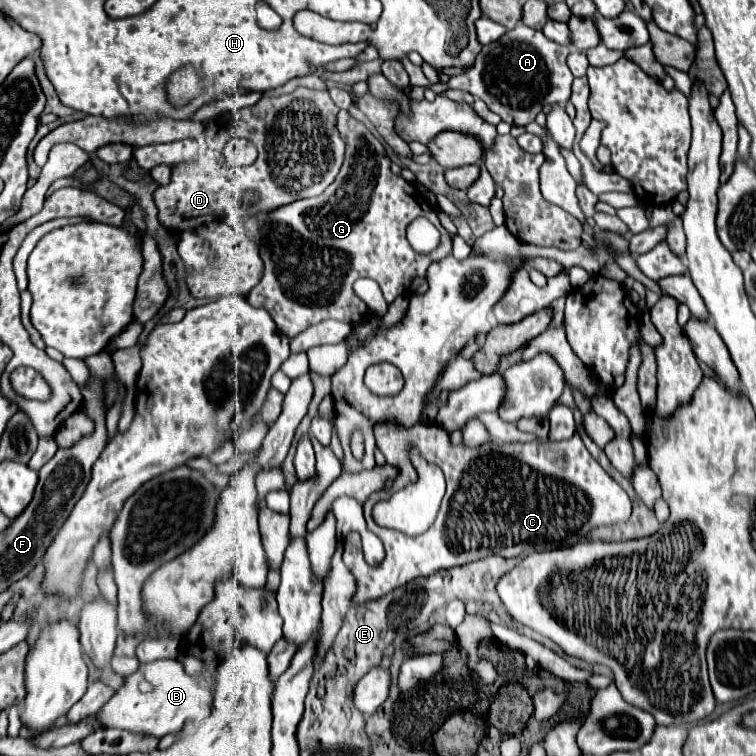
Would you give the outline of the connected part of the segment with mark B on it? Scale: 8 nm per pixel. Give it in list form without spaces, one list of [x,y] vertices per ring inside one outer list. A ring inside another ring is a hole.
[[[176,659],[144,663],[138,671],[126,675],[122,687],[118,687],[114,695],[100,707],[96,713],[98,725],[104,729],[124,729],[144,737],[164,737],[168,733],[176,733],[182,729],[184,721],[198,725],[212,711],[212,671],[214,667],[200,677],[190,677]],[[144,681],[152,685],[152,689],[146,693],[140,691],[140,683]]]

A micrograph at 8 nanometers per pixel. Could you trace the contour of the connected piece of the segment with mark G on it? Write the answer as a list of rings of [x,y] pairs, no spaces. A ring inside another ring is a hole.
[[[348,111],[338,113],[338,133],[346,143],[346,157],[344,165],[336,177],[336,181],[318,197],[292,201],[274,209],[272,213],[258,213],[254,217],[256,233],[254,241],[260,244],[260,256],[264,263],[264,274],[260,283],[247,295],[247,301],[254,307],[264,307],[270,317],[274,319],[278,331],[286,337],[296,337],[300,329],[320,323],[324,319],[338,319],[344,323],[360,323],[368,313],[368,307],[362,299],[356,297],[352,285],[360,277],[374,279],[384,293],[384,299],[392,303],[398,295],[408,293],[412,281],[416,277],[424,277],[426,269],[432,261],[444,259],[452,251],[454,235],[444,229],[444,241],[440,247],[430,255],[418,255],[412,251],[410,243],[406,241],[406,227],[416,217],[428,215],[436,223],[434,209],[424,201],[418,189],[404,181],[402,177],[390,171],[390,159],[382,143],[356,119],[350,117]]]

